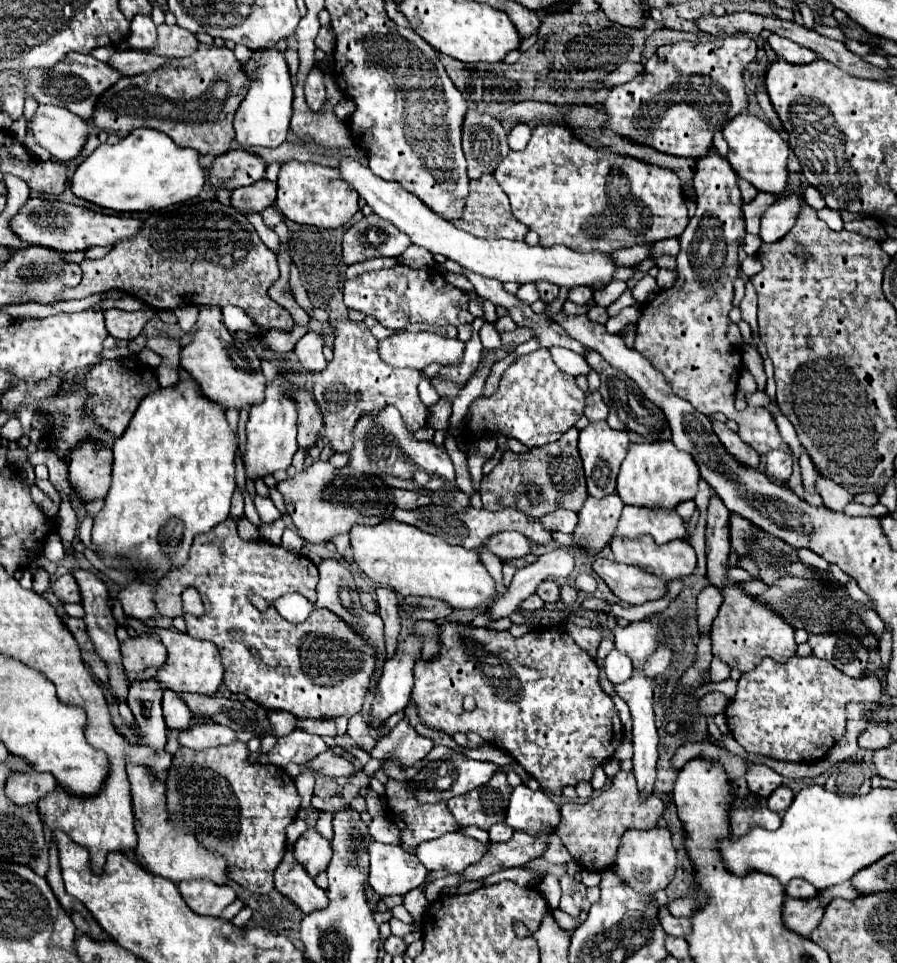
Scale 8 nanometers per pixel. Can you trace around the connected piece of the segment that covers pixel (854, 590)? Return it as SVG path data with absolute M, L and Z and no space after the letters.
M851 580L851 582L847 584L847 592L849 592L849 596L851 596L853 600L859 600L861 604L867 604L869 610L873 610L873 604L869 602L869 596L865 596L865 592L855 584L855 580Z

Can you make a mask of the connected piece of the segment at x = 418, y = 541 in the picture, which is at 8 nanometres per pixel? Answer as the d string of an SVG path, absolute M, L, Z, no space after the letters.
M385 520L375 526L355 524L349 530L353 560L373 582L393 588L401 596L441 598L455 610L487 610L495 592L495 582L479 560L477 550L451 546L443 538L427 534L411 524Z

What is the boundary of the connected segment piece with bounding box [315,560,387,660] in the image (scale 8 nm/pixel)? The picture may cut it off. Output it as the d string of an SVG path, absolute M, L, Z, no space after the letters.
M323 560L319 566L319 584L317 584L317 608L327 608L337 614L355 634L359 634L375 652L377 660L385 660L385 638L383 638L383 622L377 614L369 614L363 610L359 602L359 594L355 590L355 578L349 568L337 560Z

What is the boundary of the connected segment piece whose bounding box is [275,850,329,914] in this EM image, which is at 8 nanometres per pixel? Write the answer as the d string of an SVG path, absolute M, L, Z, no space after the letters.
M287 850L285 858L279 862L275 870L275 880L277 880L277 890L283 896L291 898L291 902L295 902L305 914L321 910L329 904L327 894L321 888L317 888L317 884L305 872L305 868L299 862L295 862L291 850Z

